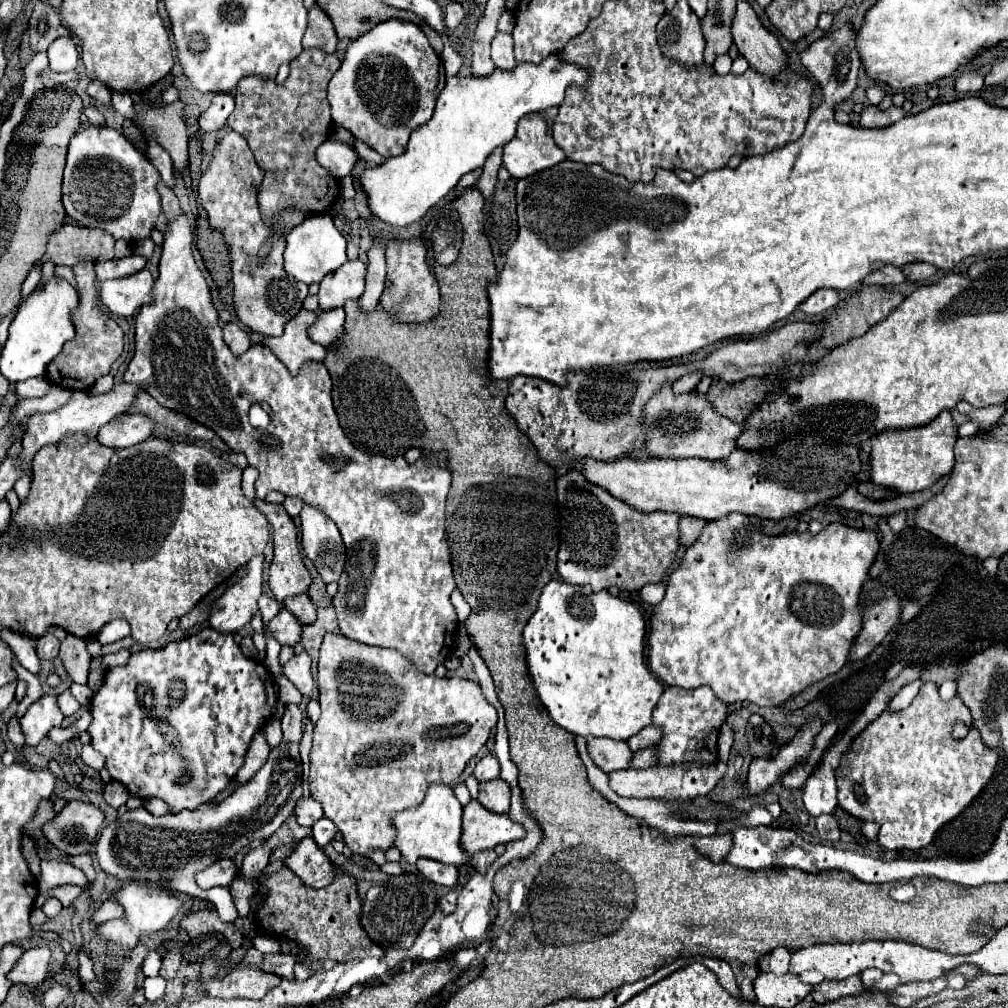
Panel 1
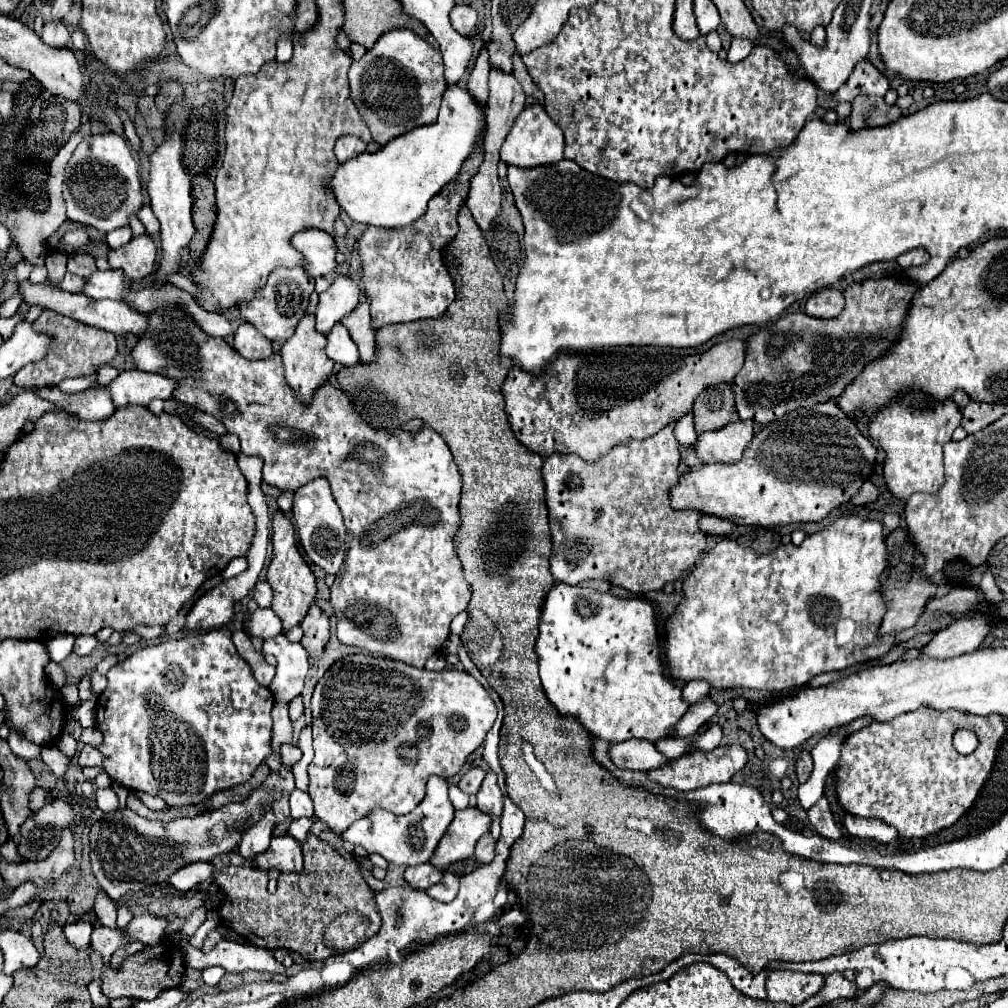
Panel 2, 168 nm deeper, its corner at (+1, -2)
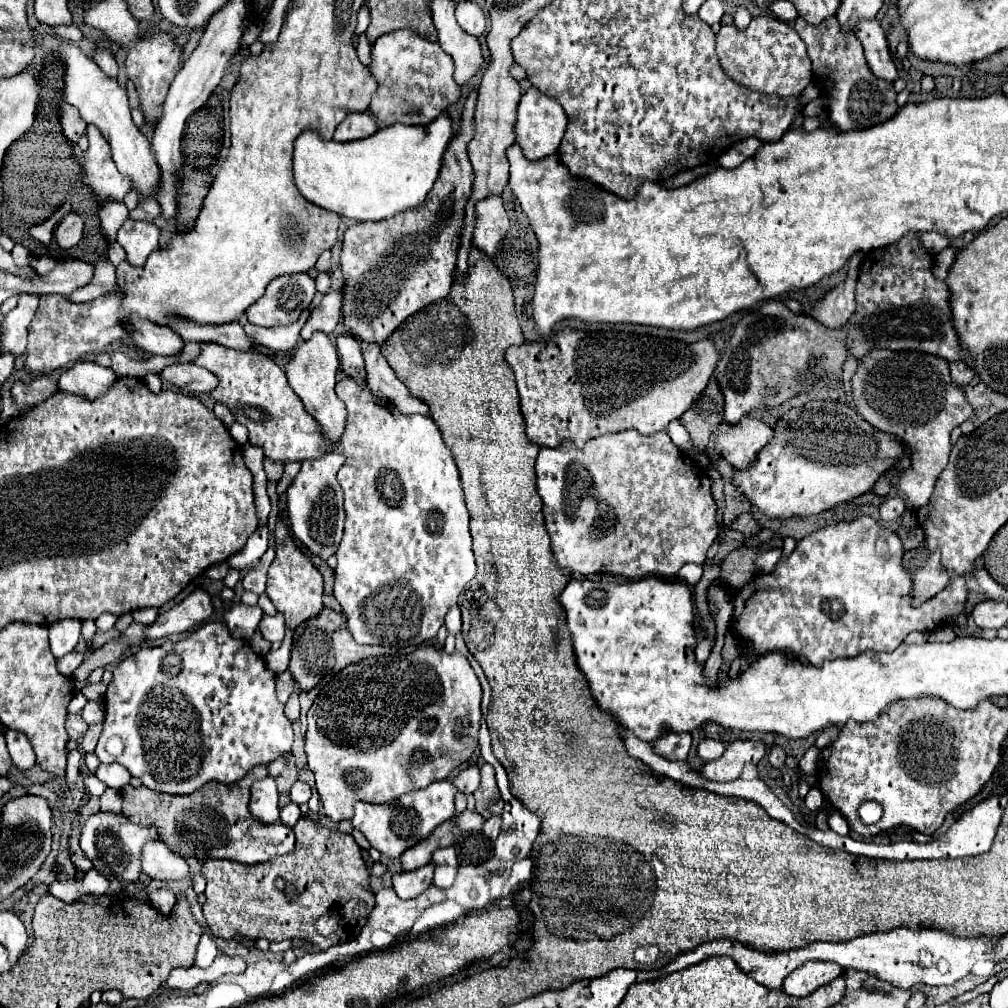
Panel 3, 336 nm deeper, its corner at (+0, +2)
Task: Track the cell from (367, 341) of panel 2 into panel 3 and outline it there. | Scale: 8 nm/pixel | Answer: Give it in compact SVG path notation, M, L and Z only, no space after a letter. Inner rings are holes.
M356 337L356 341L358 341L364 361L366 361L366 383L372 389L372 393L394 401L394 405L400 409L400 413L428 415L428 407L424 403L420 403L416 397L410 397L406 385L396 379L388 361L380 353L380 345L366 343L358 337Z

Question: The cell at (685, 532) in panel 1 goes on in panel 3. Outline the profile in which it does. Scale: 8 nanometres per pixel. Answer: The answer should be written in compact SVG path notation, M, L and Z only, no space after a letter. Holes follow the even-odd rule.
M740 513L740 515L732 521L730 529L732 529L732 531L740 531L742 535L750 537L750 535L758 533L758 529L760 529L760 527L758 527L758 523L754 521L754 517L752 517L750 513Z

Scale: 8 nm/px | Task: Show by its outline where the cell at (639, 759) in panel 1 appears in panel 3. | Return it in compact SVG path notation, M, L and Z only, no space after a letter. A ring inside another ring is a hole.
M704 737L700 743L698 743L698 755L704 759L704 761L710 761L712 757L718 757L720 753L724 753L724 745L722 741L714 741L710 737Z

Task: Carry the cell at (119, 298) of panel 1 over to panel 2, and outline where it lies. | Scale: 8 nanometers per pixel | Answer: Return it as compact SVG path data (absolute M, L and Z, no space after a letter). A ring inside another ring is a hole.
M95 271L85 279L85 287L81 293L85 293L91 299L117 299L121 301L121 295L125 289L131 289L131 285L123 279L123 271Z

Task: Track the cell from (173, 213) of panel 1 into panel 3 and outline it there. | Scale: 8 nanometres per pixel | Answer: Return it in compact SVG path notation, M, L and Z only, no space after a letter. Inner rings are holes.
M96 51L94 61L98 63L98 67L100 67L108 77L112 77L112 79L118 77L118 65L116 65L114 57L112 57L108 51Z

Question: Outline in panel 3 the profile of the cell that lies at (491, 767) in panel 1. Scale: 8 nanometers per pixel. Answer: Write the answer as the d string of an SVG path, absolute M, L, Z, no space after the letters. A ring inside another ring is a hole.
M470 765L468 769L464 769L464 771L460 771L456 777L454 777L454 781L452 781L456 787L458 787L458 791L462 791L462 793L474 793L476 789L478 789L478 785L480 785L480 771L478 771L478 767L476 765Z

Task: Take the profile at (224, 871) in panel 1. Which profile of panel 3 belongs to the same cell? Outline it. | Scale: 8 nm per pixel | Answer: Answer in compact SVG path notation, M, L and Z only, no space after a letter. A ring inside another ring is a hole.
M162 841L144 847L142 869L152 879L158 879L164 883L182 881L182 879L190 877L190 867L188 867L186 859L178 853L172 853L168 849L168 845Z

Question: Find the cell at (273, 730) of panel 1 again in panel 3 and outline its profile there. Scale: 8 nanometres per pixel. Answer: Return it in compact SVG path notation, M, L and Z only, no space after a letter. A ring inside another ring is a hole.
M276 777L260 779L252 785L252 797L250 797L250 813L256 821L270 825L280 819L278 815L278 789L276 789Z

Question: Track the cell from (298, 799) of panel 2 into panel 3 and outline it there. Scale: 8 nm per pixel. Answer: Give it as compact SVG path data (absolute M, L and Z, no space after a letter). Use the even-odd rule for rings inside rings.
M296 781L296 783L292 785L292 789L290 789L290 799L292 799L292 803L296 803L296 805L308 803L308 799L310 799L310 787L308 787L306 783Z

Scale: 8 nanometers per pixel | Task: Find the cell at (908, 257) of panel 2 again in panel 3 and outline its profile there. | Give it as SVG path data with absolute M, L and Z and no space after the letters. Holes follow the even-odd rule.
M920 233L920 243L922 247L930 253L930 255L936 255L940 253L942 249L946 249L950 245L950 241L946 237L940 237L938 233Z

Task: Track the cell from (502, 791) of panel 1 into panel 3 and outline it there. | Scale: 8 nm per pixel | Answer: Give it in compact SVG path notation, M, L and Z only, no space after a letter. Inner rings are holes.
M488 763L482 765L480 773L482 773L482 783L474 793L476 811L486 819L492 817L492 815L502 815L504 803L502 803L502 797L500 797L498 785L496 785L496 777L494 777L492 765L488 765Z

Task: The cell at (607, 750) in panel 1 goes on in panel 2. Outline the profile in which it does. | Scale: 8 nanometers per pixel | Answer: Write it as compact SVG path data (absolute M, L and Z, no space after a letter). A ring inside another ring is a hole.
M631 739L623 743L611 745L611 759L617 767L621 769L643 769L651 771L659 765L667 765L667 757L655 749L651 741L641 741L641 739Z

